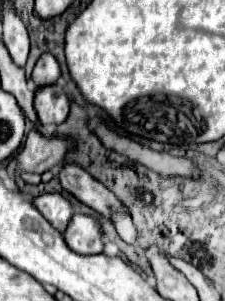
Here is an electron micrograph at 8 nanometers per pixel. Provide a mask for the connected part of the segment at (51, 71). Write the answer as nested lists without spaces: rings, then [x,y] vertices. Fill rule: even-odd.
[[[45,52],[41,54],[41,58],[37,60],[35,68],[33,68],[33,84],[35,86],[45,86],[45,84],[55,84],[59,78],[61,70],[59,70],[59,62],[53,54]]]

